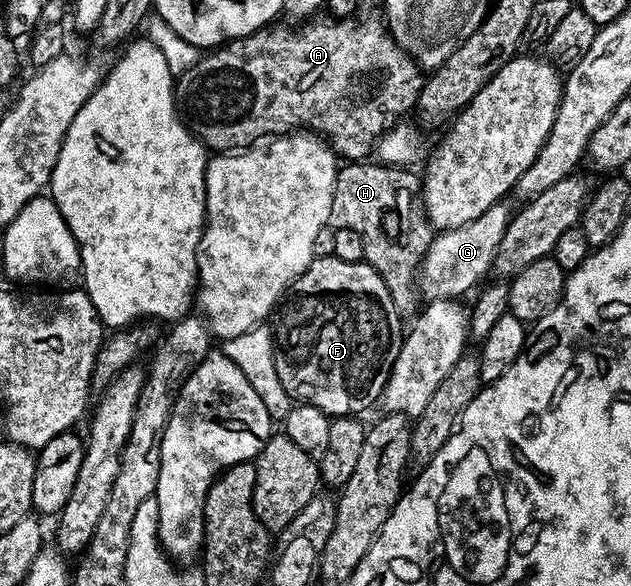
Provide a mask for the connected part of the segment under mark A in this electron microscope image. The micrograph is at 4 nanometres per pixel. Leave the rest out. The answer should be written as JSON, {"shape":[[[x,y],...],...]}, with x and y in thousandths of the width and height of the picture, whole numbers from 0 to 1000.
{"shape":[[[525,27],[496,29],[493,34],[482,34],[468,51],[463,44],[437,44],[426,41],[415,51],[404,51],[401,58],[393,58],[387,65],[369,65],[338,84],[325,96],[312,97],[311,108],[295,123],[288,123],[276,140],[279,155],[279,186],[292,213],[323,244],[325,251],[336,259],[379,259],[414,239],[429,237],[433,232],[460,229],[487,218],[512,232],[520,247],[532,258],[534,265],[545,273],[577,273],[594,258],[597,242],[613,222],[621,220],[635,206],[640,193],[651,189],[659,179],[666,152],[672,148],[669,121],[642,87],[628,77],[620,58],[615,56],[613,43],[607,36],[597,38],[561,38],[564,34],[540,34]]]}

